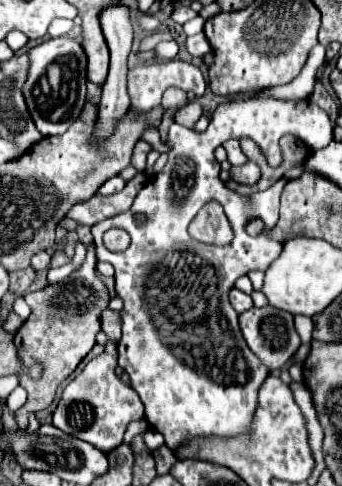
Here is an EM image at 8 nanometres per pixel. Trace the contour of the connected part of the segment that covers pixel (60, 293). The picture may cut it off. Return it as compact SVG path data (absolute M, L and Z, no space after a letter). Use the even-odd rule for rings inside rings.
M90 252L80 270L72 272L66 280L58 284L48 284L46 288L38 292L28 292L24 300L30 306L32 314L16 332L18 356L28 366L36 360L42 362L44 372L38 382L32 382L26 376L20 376L20 386L24 386L24 390L28 392L28 402L16 412L16 424L22 430L28 426L30 414L38 414L52 404L58 386L76 370L82 358L96 344L96 334L102 330L100 316L108 308L110 294L104 282L100 280L100 276L96 274L96 256ZM18 336L20 336L20 346L18 346Z

